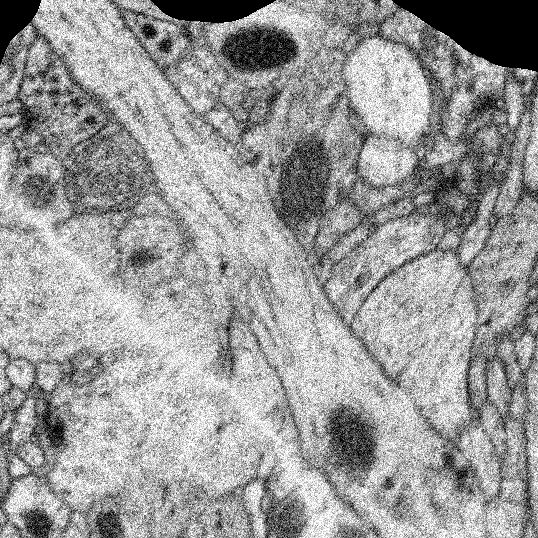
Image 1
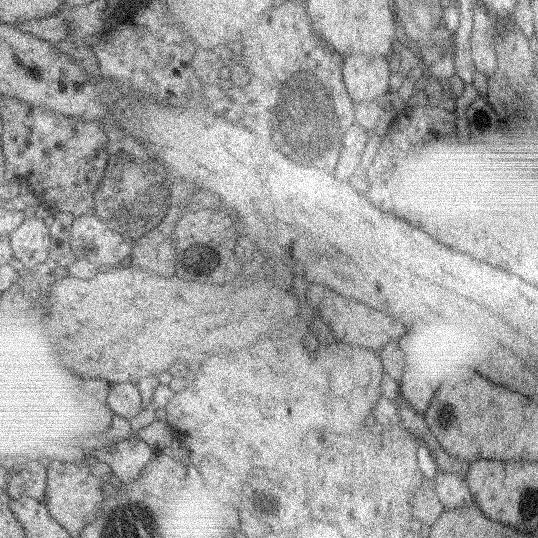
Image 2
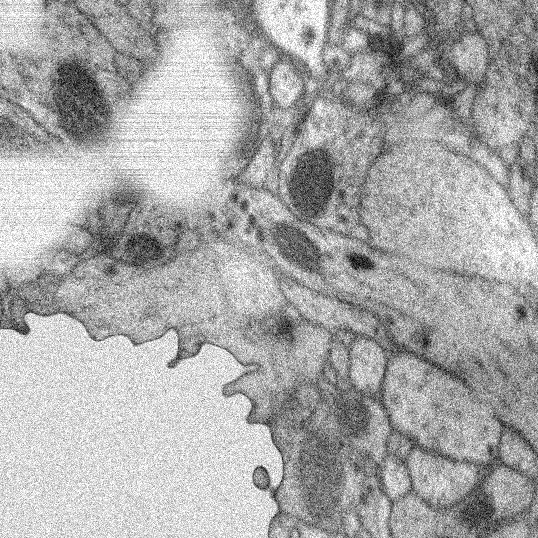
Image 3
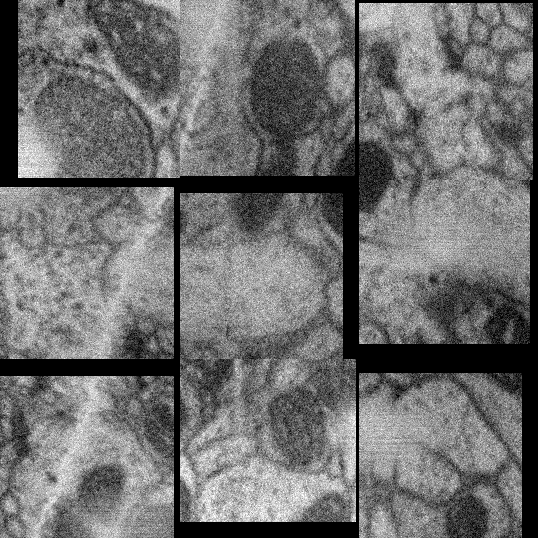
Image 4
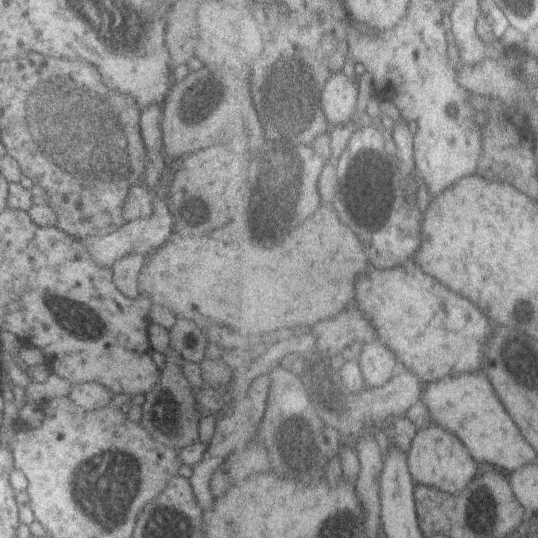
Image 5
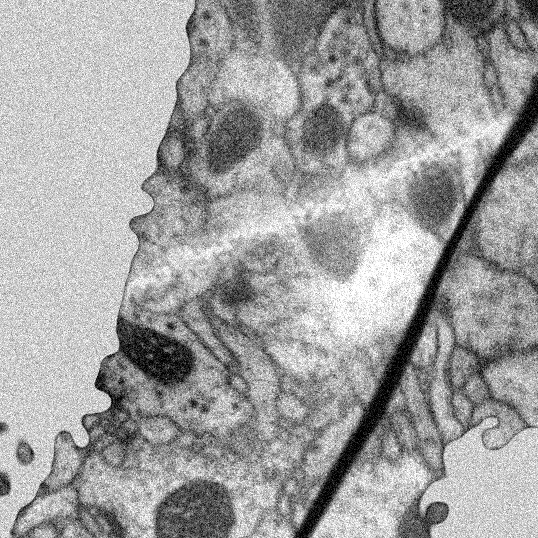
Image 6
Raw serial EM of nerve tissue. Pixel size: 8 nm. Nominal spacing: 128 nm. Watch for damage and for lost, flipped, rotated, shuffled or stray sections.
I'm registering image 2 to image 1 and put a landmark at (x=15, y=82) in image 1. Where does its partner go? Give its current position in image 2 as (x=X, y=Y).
(x=5, y=159)

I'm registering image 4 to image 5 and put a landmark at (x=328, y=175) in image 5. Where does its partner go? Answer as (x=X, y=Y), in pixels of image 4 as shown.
(x=326, y=163)

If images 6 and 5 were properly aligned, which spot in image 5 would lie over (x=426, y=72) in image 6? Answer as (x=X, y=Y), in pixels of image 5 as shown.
(x=392, y=45)

